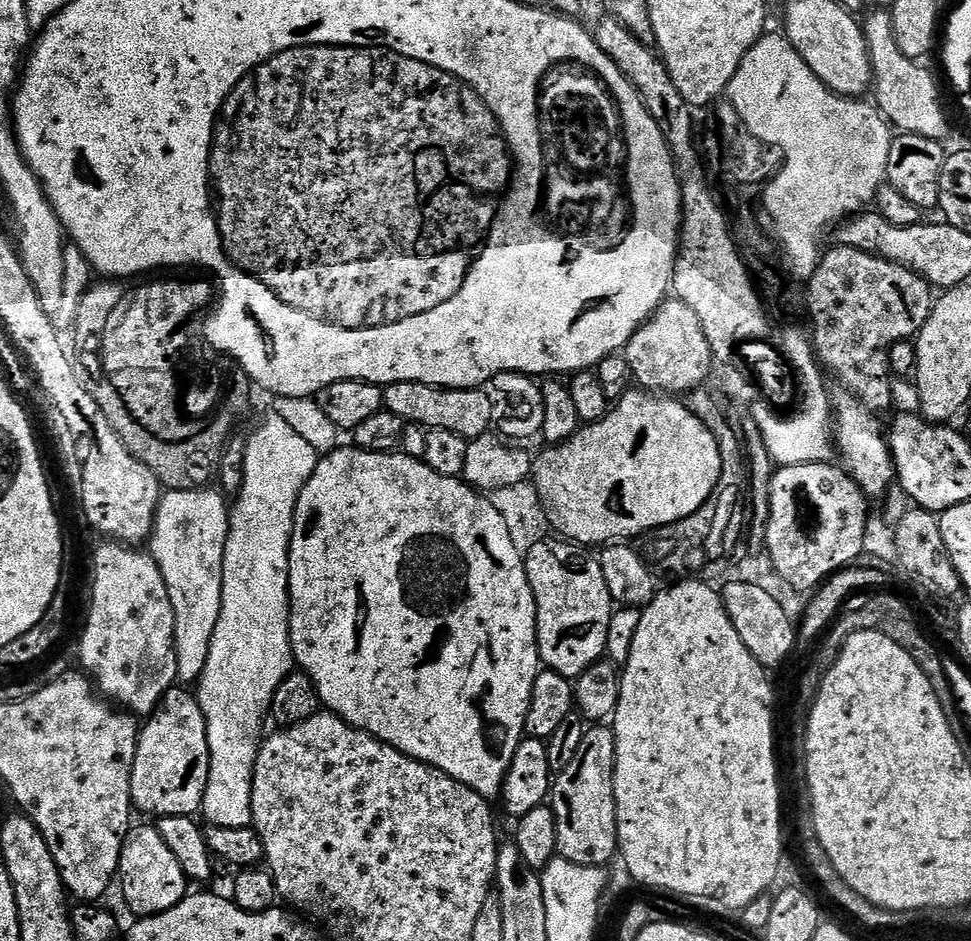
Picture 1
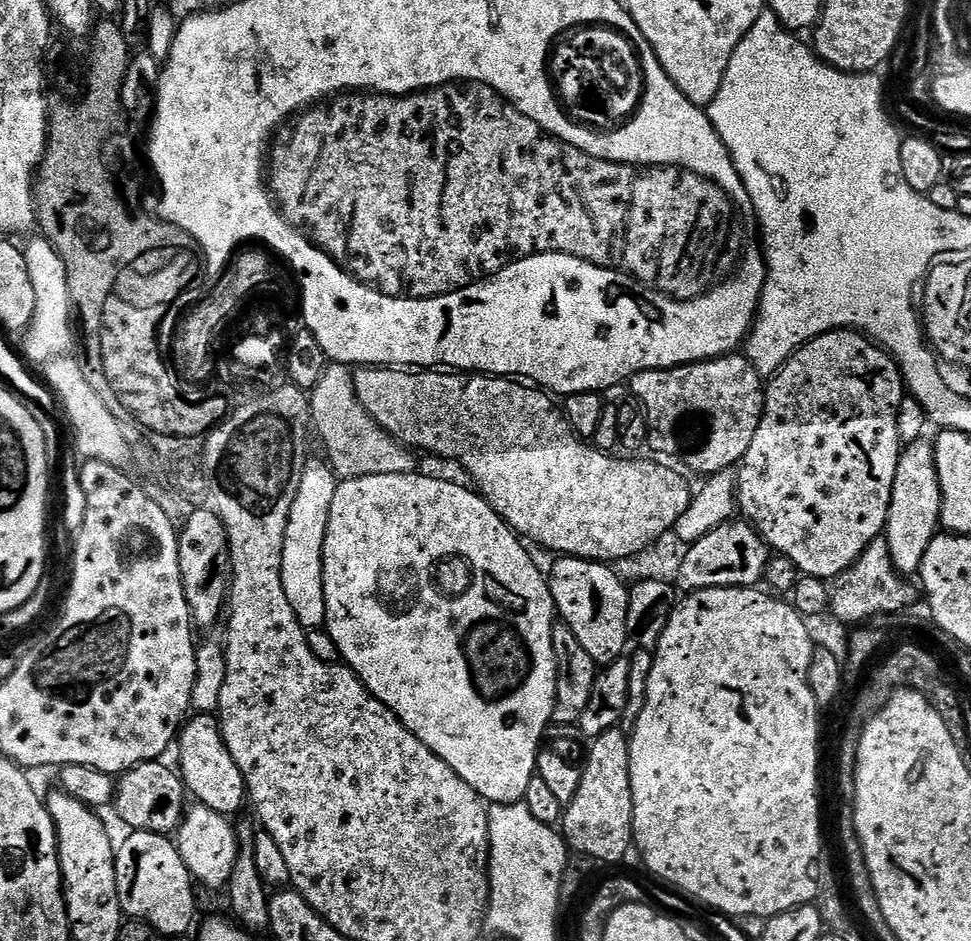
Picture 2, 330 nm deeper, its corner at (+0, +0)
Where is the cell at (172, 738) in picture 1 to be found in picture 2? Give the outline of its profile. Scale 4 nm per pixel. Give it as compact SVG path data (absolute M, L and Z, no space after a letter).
M212 714L193 715L181 727L178 733L178 743L181 750L178 771L185 789L191 795L193 792L196 795L195 799L199 803L205 804L210 810L229 818L235 817L235 812L246 804L244 775L242 770L238 770L230 750L224 744L217 717Z

